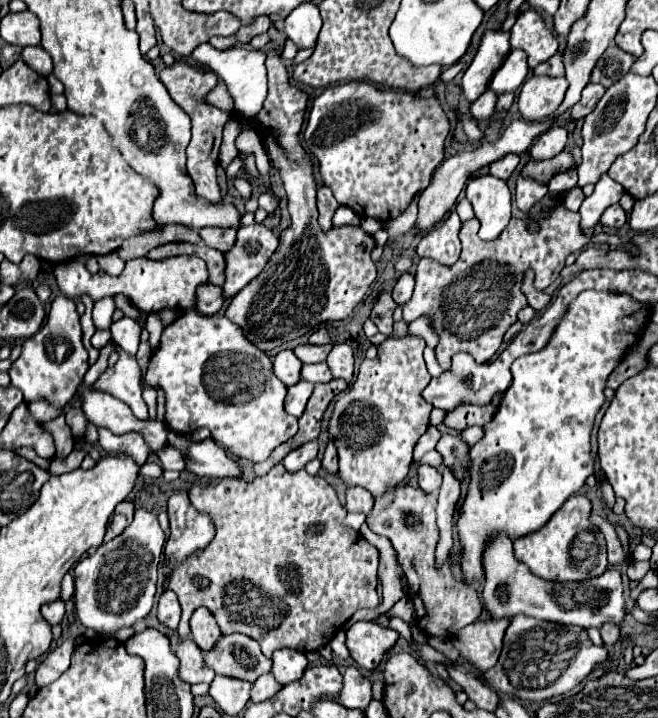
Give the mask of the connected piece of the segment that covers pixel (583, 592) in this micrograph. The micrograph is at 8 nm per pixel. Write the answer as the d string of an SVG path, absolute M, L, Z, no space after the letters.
M496 534L486 542L484 556L484 586L482 600L490 616L512 618L516 614L534 616L558 624L574 624L580 628L600 628L606 622L620 624L626 616L624 612L624 592L618 570L608 570L598 578L580 580L580 582L550 582L530 572L530 568L516 560L512 540L508 534Z

